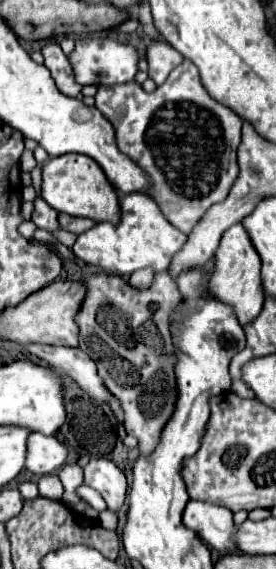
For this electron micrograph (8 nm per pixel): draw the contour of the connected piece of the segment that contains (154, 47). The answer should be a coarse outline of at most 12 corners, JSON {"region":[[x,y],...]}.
{"region":[[149,41],[149,77],[161,85],[183,57],[165,41]]}

